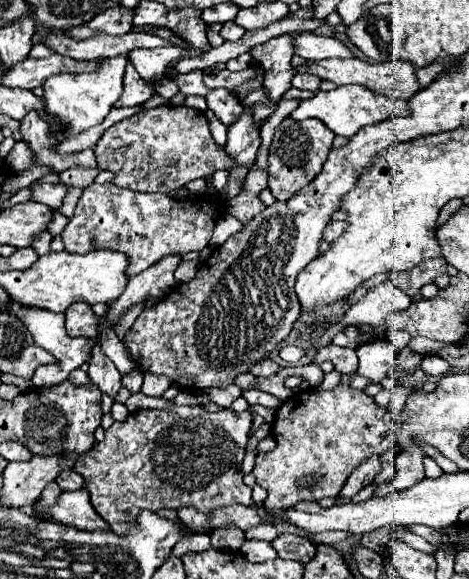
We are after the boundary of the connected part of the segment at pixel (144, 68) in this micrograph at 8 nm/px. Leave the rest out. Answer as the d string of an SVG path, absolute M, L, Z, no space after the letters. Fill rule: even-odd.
M163 46L153 50L131 50L129 62L135 66L139 76L145 82L155 82L165 76L165 66L173 60L179 60L185 54L179 46Z

